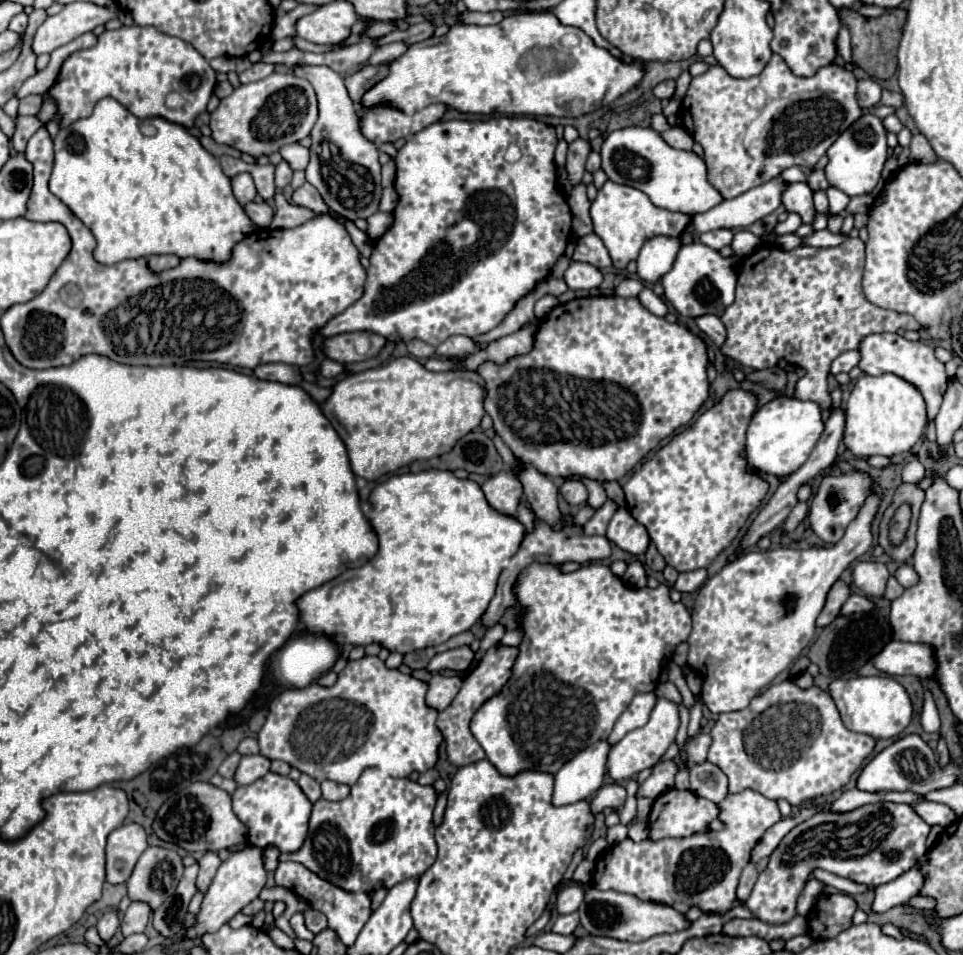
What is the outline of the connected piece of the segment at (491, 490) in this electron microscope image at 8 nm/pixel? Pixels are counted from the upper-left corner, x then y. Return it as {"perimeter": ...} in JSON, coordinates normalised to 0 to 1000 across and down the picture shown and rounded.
{"perimeter":[[[519,492],[501,507],[501,513],[515,534],[528,540],[536,538],[538,526],[542,521],[542,505],[534,494]]]}

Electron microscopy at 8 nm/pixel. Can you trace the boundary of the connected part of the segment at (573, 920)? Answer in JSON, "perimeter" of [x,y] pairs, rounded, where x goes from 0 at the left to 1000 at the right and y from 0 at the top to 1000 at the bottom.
{"perimeter":[[[594,955],[594,957],[586,957],[586,959],[579,959],[577,965],[575,965],[575,970],[573,970],[573,976],[584,978],[584,980],[590,980],[590,978],[594,978],[594,976],[598,974],[600,965],[602,965],[602,963],[600,963],[600,957],[598,957],[598,955]]]}

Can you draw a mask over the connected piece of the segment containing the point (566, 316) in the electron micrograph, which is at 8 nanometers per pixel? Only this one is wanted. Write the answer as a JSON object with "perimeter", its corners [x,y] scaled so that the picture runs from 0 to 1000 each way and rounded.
{"perimeter":[[[619,310],[619,312],[598,312],[590,318],[577,320],[561,339],[557,358],[550,371],[536,373],[528,381],[515,383],[511,379],[505,379],[496,385],[496,392],[505,400],[505,419],[503,427],[513,440],[513,450],[523,461],[523,465],[534,473],[536,480],[542,484],[555,488],[561,496],[571,501],[594,501],[594,498],[606,498],[621,505],[642,505],[648,501],[656,490],[675,473],[679,471],[690,459],[700,454],[704,448],[712,446],[721,434],[729,427],[729,423],[737,415],[737,402],[733,394],[735,383],[735,364],[731,356],[723,350],[719,350],[714,343],[706,339],[696,339],[685,331],[675,329],[663,312],[644,312],[644,310]]]}

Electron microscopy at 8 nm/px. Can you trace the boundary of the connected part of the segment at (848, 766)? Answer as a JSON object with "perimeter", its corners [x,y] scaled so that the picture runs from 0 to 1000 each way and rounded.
{"perimeter":[[[822,712],[800,718],[768,746],[748,748],[737,771],[739,779],[735,785],[735,798],[744,800],[756,813],[758,829],[771,829],[779,825],[800,838],[814,836],[822,844],[833,844],[839,838],[872,827],[885,815],[885,810],[895,804],[910,777],[906,771],[885,766],[874,758],[872,746],[860,725],[852,723],[849,718],[833,723]]]}

